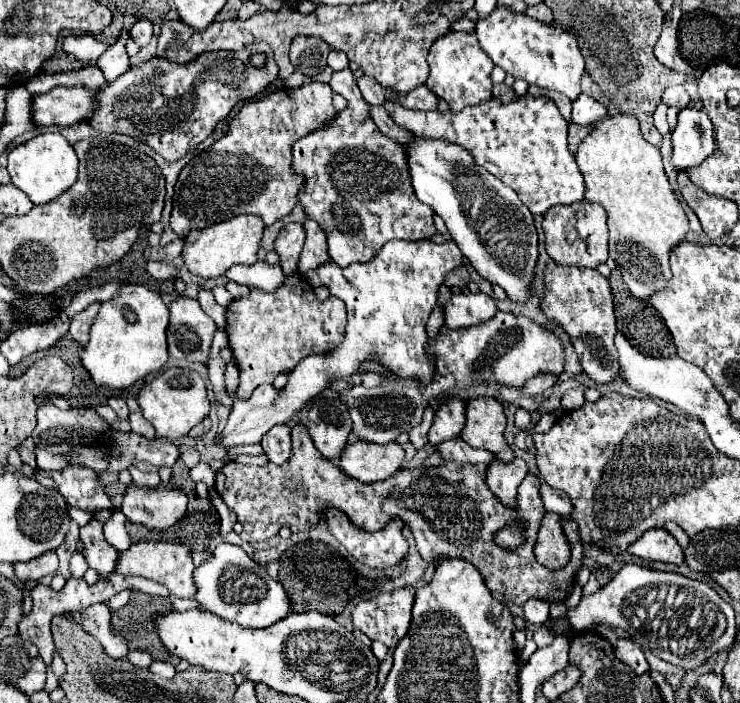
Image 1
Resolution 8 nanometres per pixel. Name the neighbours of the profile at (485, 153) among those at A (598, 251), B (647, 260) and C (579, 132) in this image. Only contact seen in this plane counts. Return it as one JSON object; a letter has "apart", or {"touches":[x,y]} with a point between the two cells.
{"A":{"touches":[563,205]},"B":{"touches":[581,174]},"C":{"touches":[567,140]}}

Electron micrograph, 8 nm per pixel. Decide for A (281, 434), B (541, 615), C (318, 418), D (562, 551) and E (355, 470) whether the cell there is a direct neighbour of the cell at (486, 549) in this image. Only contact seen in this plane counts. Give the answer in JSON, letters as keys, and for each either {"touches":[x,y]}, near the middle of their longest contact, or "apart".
{"A":{"touches":[289,455]},"B":{"touches":[537,598]},"C":{"touches":[315,445]},"D":{"touches":[566,539]},"E":{"touches":[368,482]}}

